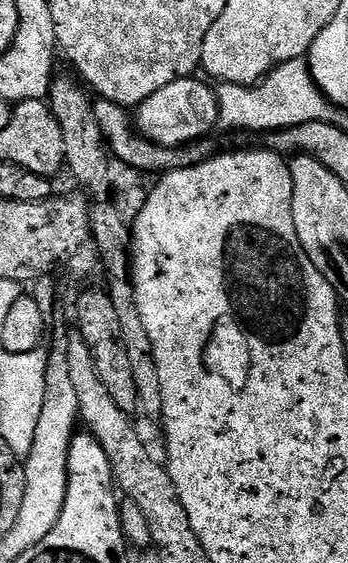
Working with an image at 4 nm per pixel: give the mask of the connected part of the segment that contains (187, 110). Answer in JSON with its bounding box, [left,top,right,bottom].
[135,77,221,147]

